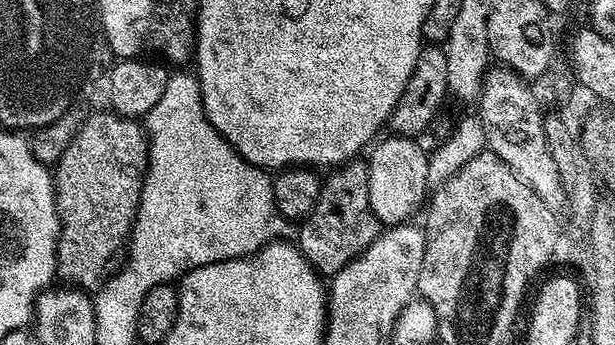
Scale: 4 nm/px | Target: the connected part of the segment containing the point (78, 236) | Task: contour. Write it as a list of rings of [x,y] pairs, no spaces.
[[[104,111],[84,117],[80,130],[63,150],[53,172],[53,193],[57,195],[57,216],[61,219],[61,233],[57,239],[57,276],[90,294],[102,288],[125,262],[149,165],[149,138],[144,127],[134,117]]]

